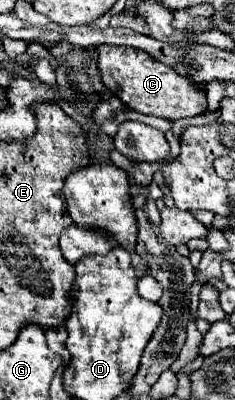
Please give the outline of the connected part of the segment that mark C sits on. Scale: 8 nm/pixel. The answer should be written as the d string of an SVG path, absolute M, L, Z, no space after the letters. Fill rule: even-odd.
M98 44L94 50L98 52L98 70L104 86L128 108L166 120L192 118L206 112L206 94L202 90L196 90L190 80L178 76L170 66L158 62L150 54L140 52L132 46L112 44Z

